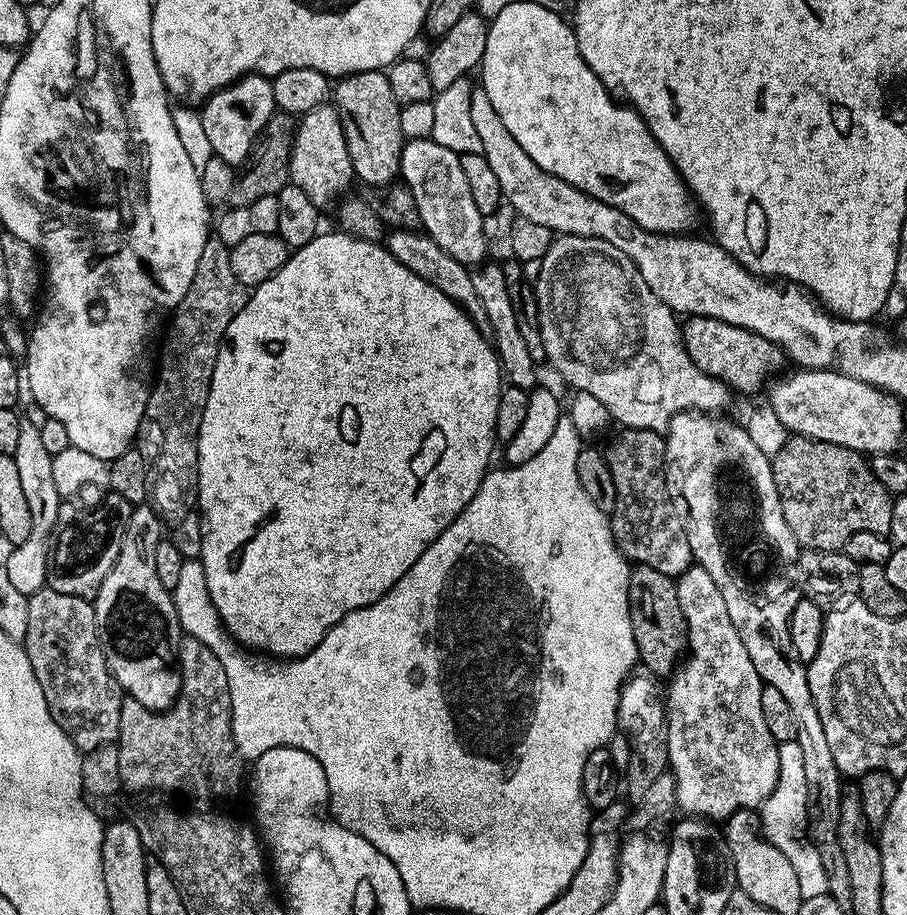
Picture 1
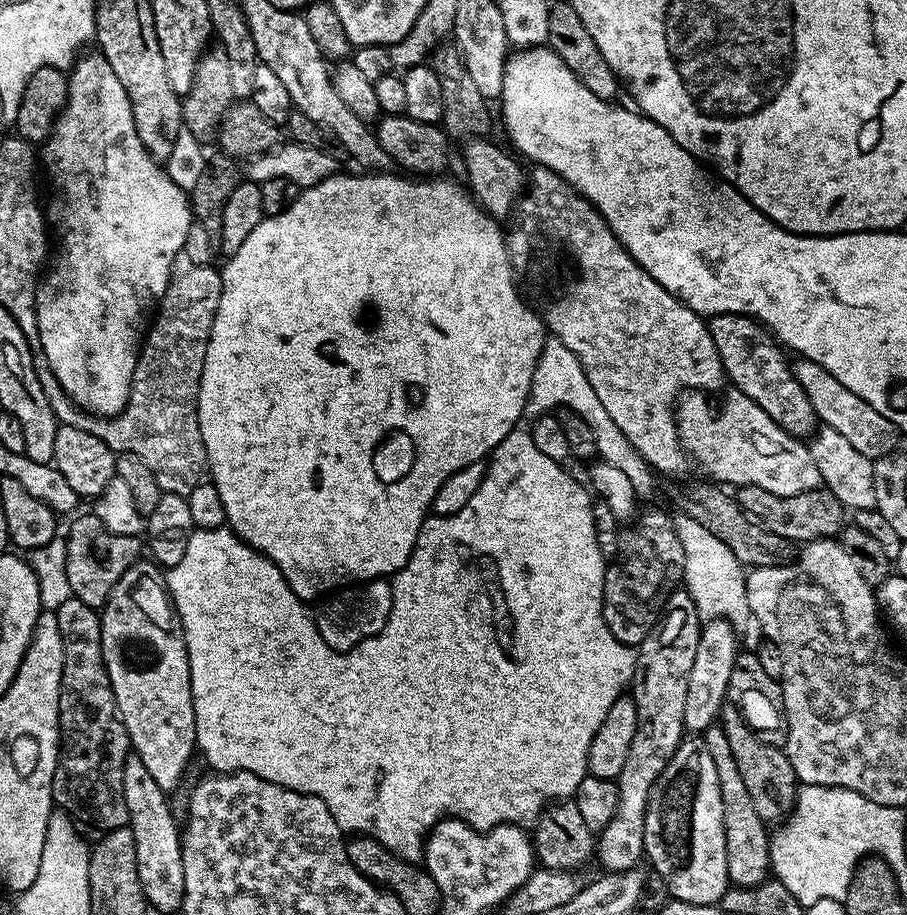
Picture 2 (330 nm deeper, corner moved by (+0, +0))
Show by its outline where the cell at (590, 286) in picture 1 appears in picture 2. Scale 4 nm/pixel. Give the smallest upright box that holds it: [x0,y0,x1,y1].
[674,390,821,496]

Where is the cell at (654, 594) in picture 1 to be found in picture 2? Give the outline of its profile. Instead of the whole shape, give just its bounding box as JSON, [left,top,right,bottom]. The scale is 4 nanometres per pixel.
[718,702,798,822]

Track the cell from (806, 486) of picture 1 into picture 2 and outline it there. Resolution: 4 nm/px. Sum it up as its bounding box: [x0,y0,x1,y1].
[734,484,846,542]

